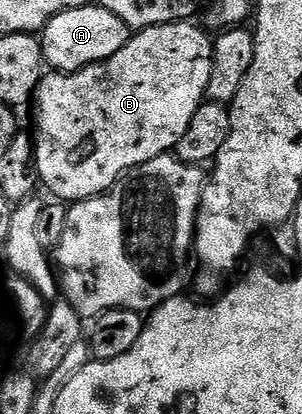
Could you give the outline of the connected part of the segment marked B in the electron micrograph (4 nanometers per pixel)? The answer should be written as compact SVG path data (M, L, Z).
M196 22L168 23L158 27L148 27L137 31L130 38L127 46L119 49L111 58L101 63L92 63L81 71L68 73L49 73L42 78L37 87L35 104L37 103L37 131L35 130L35 162L37 164L37 178L50 191L52 198L57 201L80 201L93 199L96 195L103 195L112 191L113 187L122 177L136 172L139 165L151 161L160 155L168 155L176 148L180 138L183 137L191 125L191 119L207 99L207 85L211 81L211 69L213 68L213 44L210 32L204 26Z

